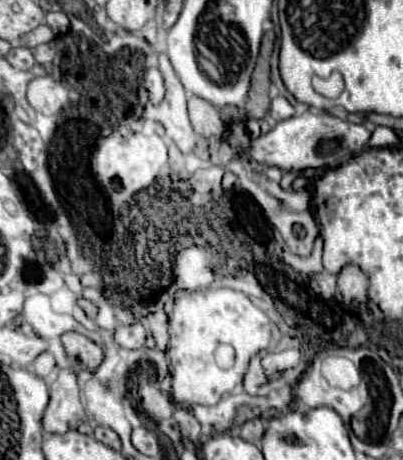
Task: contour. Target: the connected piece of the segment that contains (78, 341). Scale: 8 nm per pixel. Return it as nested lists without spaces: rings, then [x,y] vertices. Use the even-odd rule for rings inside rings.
[[[65,333],[61,337],[65,353],[77,357],[83,365],[95,369],[101,361],[103,361],[103,351],[99,345],[95,345],[93,341],[89,341],[87,337],[79,335],[79,333]]]

